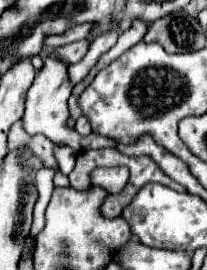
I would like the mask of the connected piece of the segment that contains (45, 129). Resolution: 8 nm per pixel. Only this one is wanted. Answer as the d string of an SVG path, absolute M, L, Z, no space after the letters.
M45 59L41 71L35 75L33 85L27 91L27 101L25 101L25 115L23 115L23 127L29 135L43 133L47 135L53 143L65 143L79 152L87 149L114 148L116 141L108 137L103 137L97 133L91 133L82 137L71 127L67 127L69 111L67 111L67 99L71 97L73 83L69 81L67 73L67 63L61 63L61 59Z

